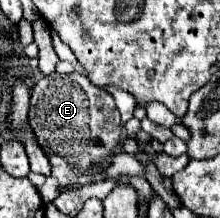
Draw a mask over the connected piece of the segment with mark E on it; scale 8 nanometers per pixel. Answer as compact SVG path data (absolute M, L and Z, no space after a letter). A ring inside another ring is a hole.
M53 73L33 87L29 125L49 157L51 177L57 179L59 191L69 189L71 181L83 177L93 165L103 163L121 143L121 117L111 93L91 85L87 77L79 73Z

